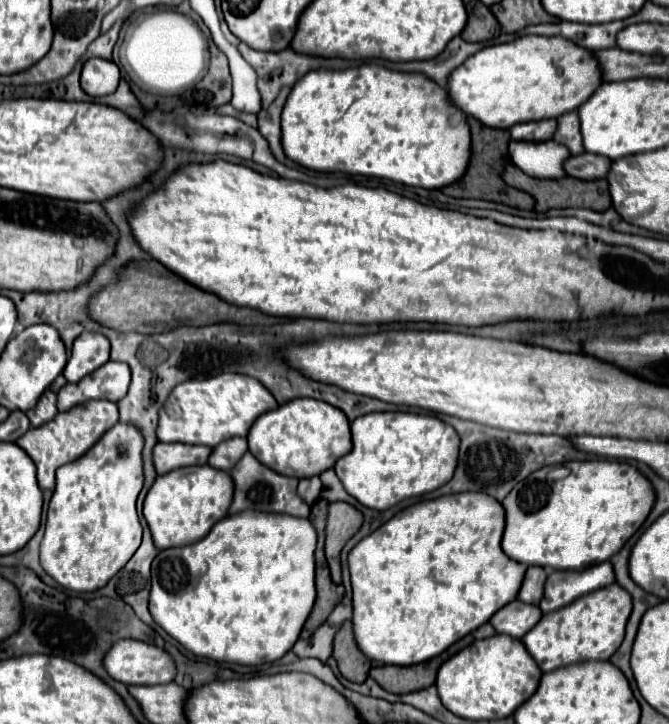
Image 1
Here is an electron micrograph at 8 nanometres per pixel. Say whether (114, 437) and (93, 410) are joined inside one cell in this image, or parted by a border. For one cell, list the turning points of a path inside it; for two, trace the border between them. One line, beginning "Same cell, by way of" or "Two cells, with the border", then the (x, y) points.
Two cells, with the border (54, 489), (58, 469), (63, 467), (63, 464), (74, 462), (83, 456), (109, 428), (115, 427), (115, 424), (120, 419)

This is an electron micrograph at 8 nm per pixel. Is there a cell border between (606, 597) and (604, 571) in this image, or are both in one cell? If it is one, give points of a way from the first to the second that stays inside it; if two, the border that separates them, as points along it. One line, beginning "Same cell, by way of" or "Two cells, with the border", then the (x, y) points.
Two cells, with the border (544, 613), (559, 610), (559, 608), (563, 608), (563, 606), (578, 600), (581, 596), (601, 588), (606, 588), (609, 584), (616, 581)

